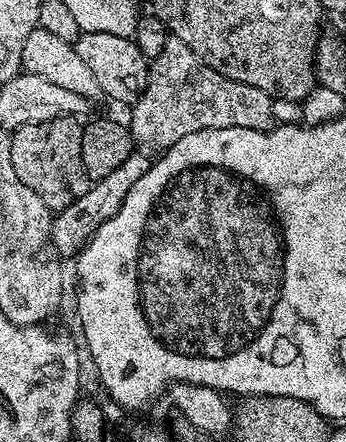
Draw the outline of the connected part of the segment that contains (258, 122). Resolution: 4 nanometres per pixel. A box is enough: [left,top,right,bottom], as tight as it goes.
[131,36,277,151]

